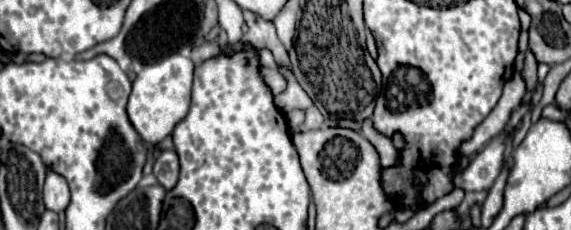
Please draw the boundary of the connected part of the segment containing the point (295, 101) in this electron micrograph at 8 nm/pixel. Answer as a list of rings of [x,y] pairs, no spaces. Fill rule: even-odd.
[[[278,67],[278,72],[286,78],[287,87],[284,92],[274,97],[274,103],[283,113],[294,109],[306,110],[313,105],[313,101],[299,85],[292,71],[286,67]]]

